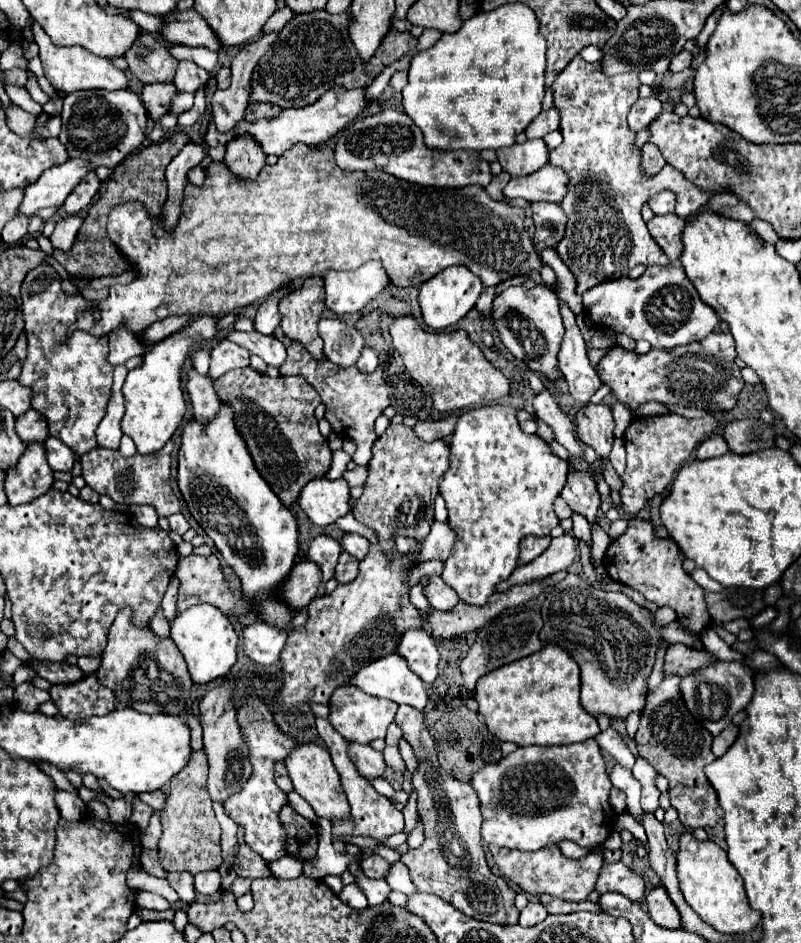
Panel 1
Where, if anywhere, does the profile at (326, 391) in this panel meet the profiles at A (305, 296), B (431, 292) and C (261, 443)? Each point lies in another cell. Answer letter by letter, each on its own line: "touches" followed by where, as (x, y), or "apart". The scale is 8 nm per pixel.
A: touches (308, 352)
B: apart
C: touches (306, 381)

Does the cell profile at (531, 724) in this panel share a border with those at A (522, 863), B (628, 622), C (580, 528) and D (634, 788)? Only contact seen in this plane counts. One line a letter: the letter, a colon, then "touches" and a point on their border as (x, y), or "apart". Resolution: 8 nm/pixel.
A: apart
B: touches (579, 675)
C: apart
D: apart

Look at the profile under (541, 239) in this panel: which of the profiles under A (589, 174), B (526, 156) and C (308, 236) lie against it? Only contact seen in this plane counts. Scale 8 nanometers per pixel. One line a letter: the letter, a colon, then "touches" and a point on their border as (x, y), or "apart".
A: touches (565, 225)
B: apart
C: touches (533, 245)

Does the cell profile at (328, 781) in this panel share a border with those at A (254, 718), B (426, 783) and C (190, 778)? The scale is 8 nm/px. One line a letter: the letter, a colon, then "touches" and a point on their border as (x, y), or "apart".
A: touches (290, 751)
B: apart
C: apart

